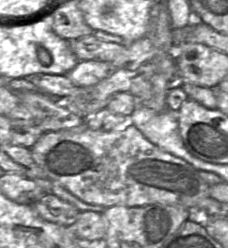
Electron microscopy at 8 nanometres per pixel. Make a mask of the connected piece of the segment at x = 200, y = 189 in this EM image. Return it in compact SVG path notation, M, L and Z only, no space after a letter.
M131 123L113 131L95 131L85 124L73 129L45 132L30 148L32 158L43 170L49 182L57 182L81 201L104 206L138 207L155 203L196 210L198 203L210 197L210 185L205 183L191 164L163 151Z

